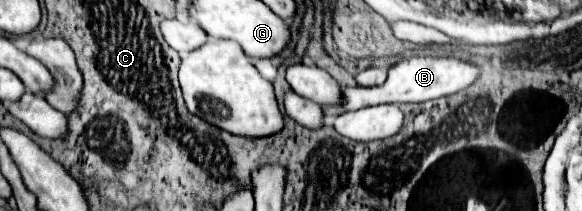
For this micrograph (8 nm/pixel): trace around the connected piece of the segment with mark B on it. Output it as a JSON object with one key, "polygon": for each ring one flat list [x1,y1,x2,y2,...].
{"polygon":[[411,56,399,60,391,70,383,86,375,88,343,88,343,104,335,108,323,108,325,116,337,116,349,110,359,110,363,106,375,106,375,104,403,104,403,102,427,102,433,98,443,98,449,94,455,94,463,88,467,88,475,78,479,76,479,68,457,60,457,58,437,58,437,56]]}

